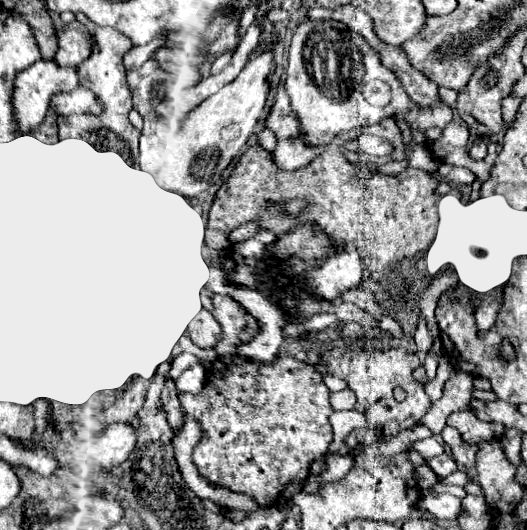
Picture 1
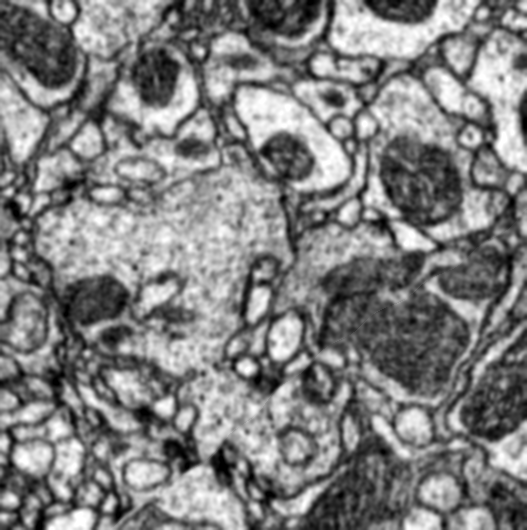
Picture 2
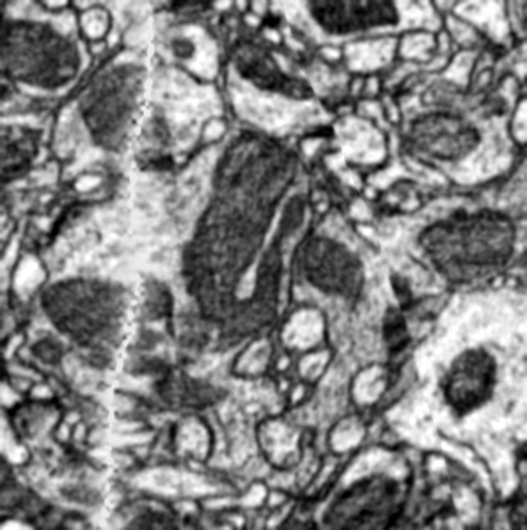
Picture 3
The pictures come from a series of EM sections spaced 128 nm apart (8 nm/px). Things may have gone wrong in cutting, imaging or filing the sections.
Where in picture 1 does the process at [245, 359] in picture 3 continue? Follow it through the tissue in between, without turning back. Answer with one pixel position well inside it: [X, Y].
[239, 325]

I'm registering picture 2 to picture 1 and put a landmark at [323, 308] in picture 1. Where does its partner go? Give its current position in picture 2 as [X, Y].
[188, 311]

